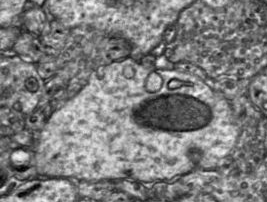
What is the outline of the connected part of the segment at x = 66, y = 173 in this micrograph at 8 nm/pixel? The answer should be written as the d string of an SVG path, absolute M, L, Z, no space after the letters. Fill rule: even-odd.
M131 56L117 60L112 61L108 64L105 64L103 66L98 67L96 70L94 70L81 90L72 98L67 99L58 109L55 109L53 113L46 119L46 122L43 126L43 128L38 131L35 135L35 142L32 145L32 147L27 147L33 150L34 156L35 156L35 166L37 169L37 178L47 178L47 177L63 177L68 178L73 181L118 181L123 179L130 179L135 181L141 181L141 182L151 182L151 181L162 181L162 180L171 180L174 177L179 177L182 175L185 175L195 169L203 169L203 170L213 170L216 169L219 161L226 158L231 157L231 154L237 144L239 135L240 135L241 129L238 120L236 119L232 107L230 105L230 101L228 101L226 98L221 96L219 93L214 91L205 81L201 80L200 78L186 73L182 71L178 71L176 69L159 69L156 68L154 65L145 65L140 62L140 60L134 59ZM172 79L177 79L178 81L181 81L181 84L179 87L175 89L169 88L169 82Z

